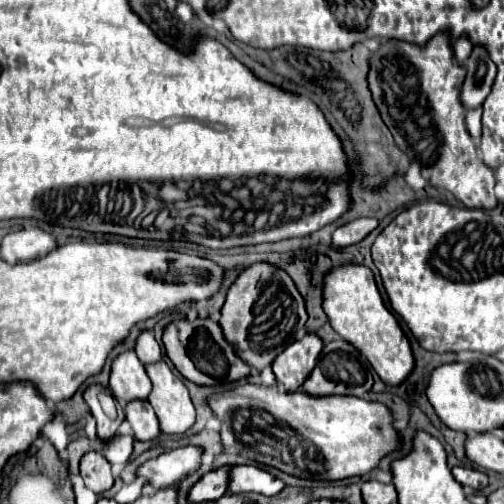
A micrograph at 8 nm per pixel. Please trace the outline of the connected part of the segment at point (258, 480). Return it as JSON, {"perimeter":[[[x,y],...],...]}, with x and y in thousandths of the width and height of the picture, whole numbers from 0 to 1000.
{"perimeter":[[[460,925],[452,940],[448,980],[508,976],[520,984],[548,984],[563,968],[563,956],[512,925]]]}

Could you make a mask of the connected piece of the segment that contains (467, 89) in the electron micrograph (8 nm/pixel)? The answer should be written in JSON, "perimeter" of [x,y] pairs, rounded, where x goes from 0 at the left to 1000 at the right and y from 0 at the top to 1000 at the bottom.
{"perimeter":[[[944,87],[925,127],[925,159],[917,171],[913,198],[925,214],[948,214],[972,187],[972,171],[984,151],[984,127],[976,123],[968,99],[956,87]]]}

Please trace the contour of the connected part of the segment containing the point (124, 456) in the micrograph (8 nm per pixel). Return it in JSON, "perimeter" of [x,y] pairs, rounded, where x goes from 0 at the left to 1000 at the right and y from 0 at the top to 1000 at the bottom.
{"perimeter":[[[234,861],[210,889],[206,905],[218,921],[250,921],[266,893],[266,865],[262,861]]]}

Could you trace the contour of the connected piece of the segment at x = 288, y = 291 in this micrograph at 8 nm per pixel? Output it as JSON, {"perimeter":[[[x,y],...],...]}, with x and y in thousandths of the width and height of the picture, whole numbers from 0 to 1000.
{"perimeter":[[[516,520],[488,532],[468,552],[452,575],[433,643],[448,679],[464,687],[468,706],[480,710],[496,730],[520,734],[563,694],[575,667],[583,679],[607,663],[607,631],[603,595],[571,544],[560,544],[560,536],[548,528]]]}

